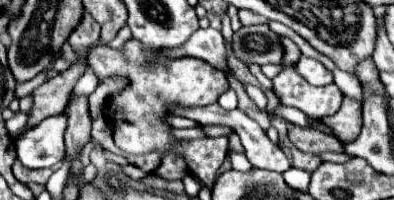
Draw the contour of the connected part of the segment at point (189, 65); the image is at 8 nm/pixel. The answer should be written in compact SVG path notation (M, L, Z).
M131 39L125 43L125 55L121 51L109 49L105 45L97 45L91 53L89 53L89 65L93 67L93 71L99 75L99 81L103 81L105 77L111 75L125 75L129 77L129 85L115 97L111 97L111 101L119 107L119 113L109 113L107 119L113 123L115 127L115 143L125 149L125 153L149 153L149 151L159 151L163 153L163 161L157 167L155 175L163 177L163 179L181 179L183 175L187 175L187 165L181 157L175 157L171 151L171 145L175 141L173 135L169 135L169 125L163 123L159 117L163 115L163 111L167 113L167 107L173 103L185 105L185 107L195 107L195 105L211 105L217 103L219 95L223 91L229 89L229 81L227 75L209 65L203 59L193 59L193 57L181 57L181 59L163 59L159 61L155 57L155 51L145 53L141 49L141 45Z

